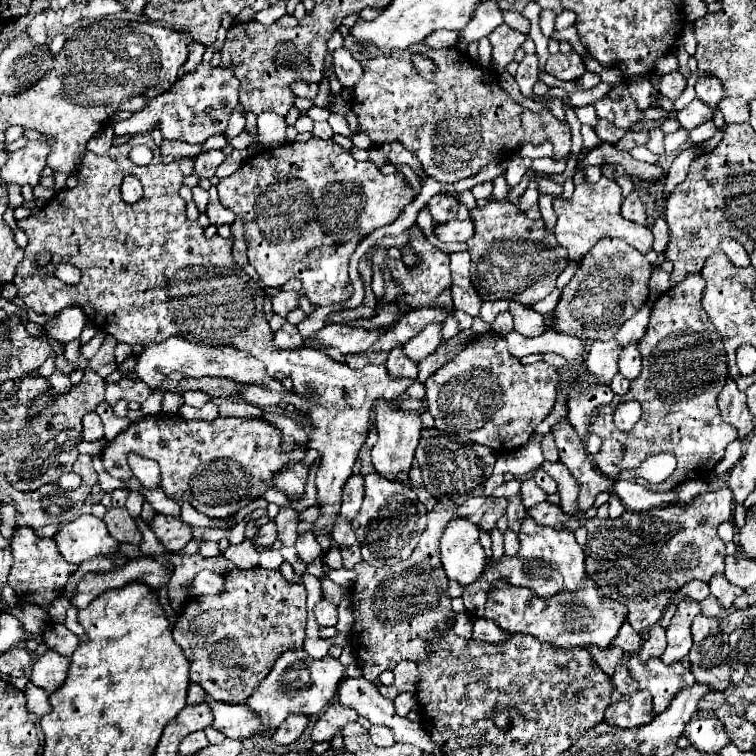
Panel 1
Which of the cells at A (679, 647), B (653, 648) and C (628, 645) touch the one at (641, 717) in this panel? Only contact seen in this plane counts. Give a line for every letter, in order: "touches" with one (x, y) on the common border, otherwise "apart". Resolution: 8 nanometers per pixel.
A: apart
B: apart
C: apart

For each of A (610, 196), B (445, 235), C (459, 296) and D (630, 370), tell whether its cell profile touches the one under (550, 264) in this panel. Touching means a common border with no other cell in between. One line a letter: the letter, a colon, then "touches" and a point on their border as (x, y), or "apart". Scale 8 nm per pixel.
A: touches (560, 245)
B: touches (474, 228)
C: touches (471, 278)
D: apart

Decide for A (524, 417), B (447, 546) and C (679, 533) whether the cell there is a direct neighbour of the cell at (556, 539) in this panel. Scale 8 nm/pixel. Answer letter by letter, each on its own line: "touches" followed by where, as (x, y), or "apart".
A: apart
B: touches (479, 576)
C: touches (584, 561)

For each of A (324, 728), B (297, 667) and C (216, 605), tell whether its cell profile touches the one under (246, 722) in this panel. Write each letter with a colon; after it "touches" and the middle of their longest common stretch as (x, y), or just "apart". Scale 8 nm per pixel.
A: apart
B: touches (255, 715)
C: touches (224, 701)

